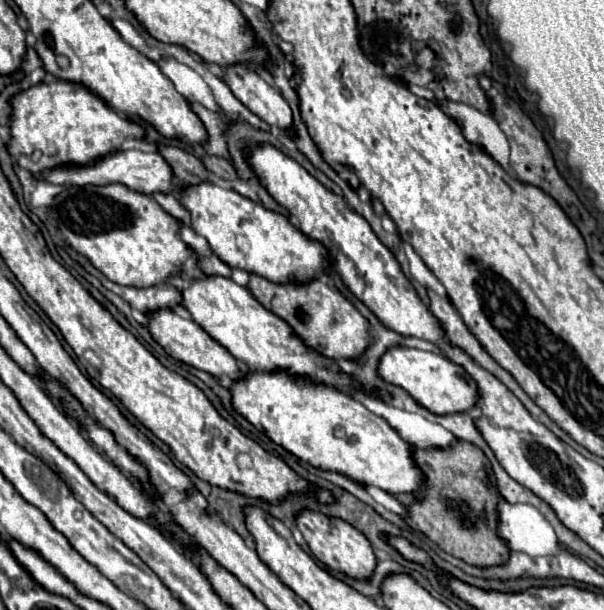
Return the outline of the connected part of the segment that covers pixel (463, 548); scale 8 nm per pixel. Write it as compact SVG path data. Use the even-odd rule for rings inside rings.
M459 441L451 449L415 449L415 461L427 475L427 487L421 499L415 499L411 505L407 505L409 513L403 519L409 523L409 527L427 535L445 553L459 557L473 567L495 567L507 563L511 549L507 541L497 533L497 501L501 495L497 487L491 487L489 483L489 459L485 457L485 453L479 447L475 449L473 443ZM449 503L467 503L471 509L469 517L475 519L479 527L465 527L459 513L449 509Z

